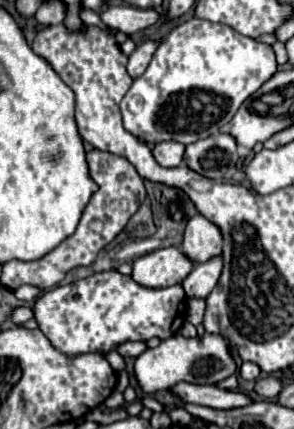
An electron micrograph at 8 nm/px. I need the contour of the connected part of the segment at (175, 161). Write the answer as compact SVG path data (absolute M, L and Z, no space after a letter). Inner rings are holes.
M166 141L166 143L156 143L152 149L154 159L162 167L178 167L184 157L184 145L176 141Z

